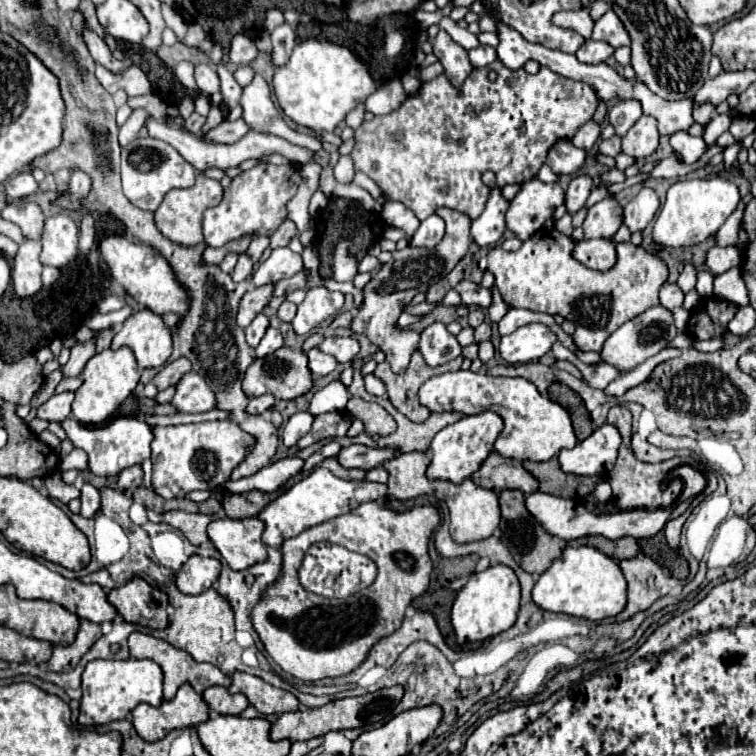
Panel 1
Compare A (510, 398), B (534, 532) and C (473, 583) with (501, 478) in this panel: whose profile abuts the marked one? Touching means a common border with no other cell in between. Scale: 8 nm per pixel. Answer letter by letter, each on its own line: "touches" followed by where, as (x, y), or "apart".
A: touches (506, 456)
B: touches (512, 489)
C: apart

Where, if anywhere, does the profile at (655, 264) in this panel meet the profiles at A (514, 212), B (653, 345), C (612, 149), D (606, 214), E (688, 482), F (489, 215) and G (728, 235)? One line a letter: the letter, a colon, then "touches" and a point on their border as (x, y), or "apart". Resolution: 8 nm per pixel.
A: touches (532, 234)
B: touches (625, 322)
C: apart
D: touches (598, 237)
E: apart
F: touches (492, 246)
G: apart

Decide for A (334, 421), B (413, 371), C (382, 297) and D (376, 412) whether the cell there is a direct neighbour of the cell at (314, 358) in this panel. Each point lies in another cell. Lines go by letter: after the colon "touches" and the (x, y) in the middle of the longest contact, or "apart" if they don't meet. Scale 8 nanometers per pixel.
A: apart
B: apart
C: apart
D: apart

